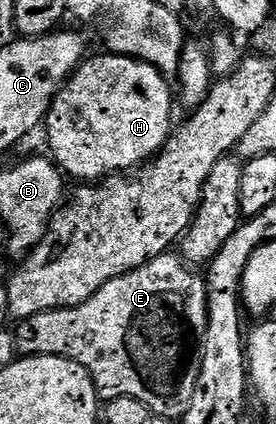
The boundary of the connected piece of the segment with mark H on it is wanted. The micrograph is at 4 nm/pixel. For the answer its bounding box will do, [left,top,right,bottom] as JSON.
[46,53,174,181]

